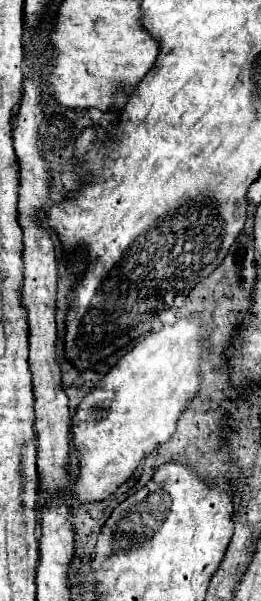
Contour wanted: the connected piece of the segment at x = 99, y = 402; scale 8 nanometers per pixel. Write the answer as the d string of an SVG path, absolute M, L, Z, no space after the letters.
M182 318L174 326L164 326L160 332L148 334L126 356L122 356L120 362L100 382L96 382L92 392L78 404L70 428L78 450L78 480L72 496L80 504L94 504L112 496L134 474L140 460L174 434L180 414L188 408L188 402L200 384L198 356L202 332L204 326L198 320Z

